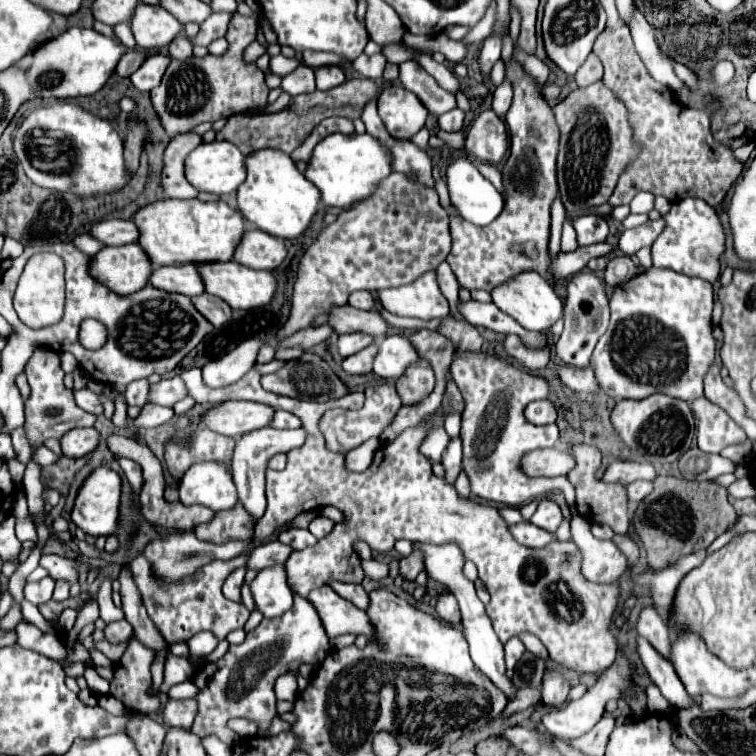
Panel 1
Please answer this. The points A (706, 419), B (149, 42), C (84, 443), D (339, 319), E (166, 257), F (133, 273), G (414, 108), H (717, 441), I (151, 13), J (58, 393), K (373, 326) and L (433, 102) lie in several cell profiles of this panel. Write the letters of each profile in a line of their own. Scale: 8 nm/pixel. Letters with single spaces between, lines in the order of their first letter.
A H
B I
C
D K
E
F
G
J
L

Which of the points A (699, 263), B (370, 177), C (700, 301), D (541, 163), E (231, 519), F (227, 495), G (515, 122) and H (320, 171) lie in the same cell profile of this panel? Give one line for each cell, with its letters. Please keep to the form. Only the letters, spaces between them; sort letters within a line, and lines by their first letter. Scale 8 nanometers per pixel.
A
B H
C
D G
E
F

